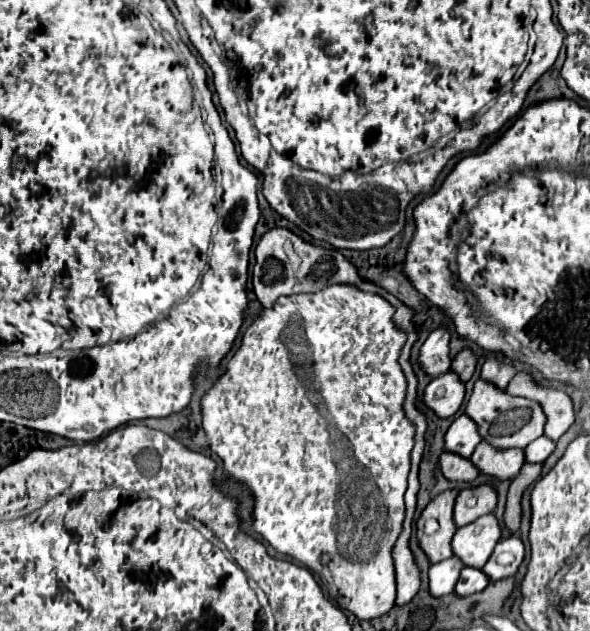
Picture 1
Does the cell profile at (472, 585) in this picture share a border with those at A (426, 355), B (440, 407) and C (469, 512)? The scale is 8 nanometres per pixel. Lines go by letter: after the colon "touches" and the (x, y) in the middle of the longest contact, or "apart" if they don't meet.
A: apart
B: apart
C: apart

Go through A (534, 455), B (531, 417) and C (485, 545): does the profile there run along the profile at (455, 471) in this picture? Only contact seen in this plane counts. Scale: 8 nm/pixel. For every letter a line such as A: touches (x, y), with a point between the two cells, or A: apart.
A: apart
B: apart
C: apart

